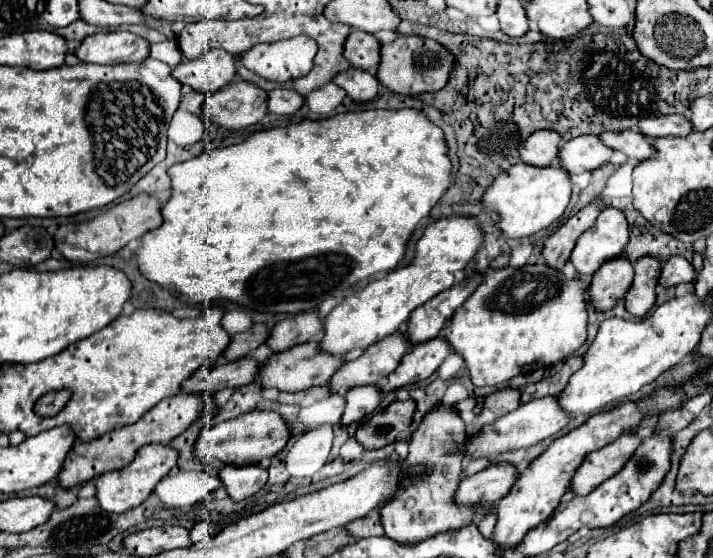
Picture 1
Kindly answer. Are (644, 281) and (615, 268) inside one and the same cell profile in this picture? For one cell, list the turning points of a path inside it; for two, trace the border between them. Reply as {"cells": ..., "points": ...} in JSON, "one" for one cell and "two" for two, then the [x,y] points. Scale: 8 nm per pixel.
{"cells":"two","points":[[624,297],[625,294],[630,290],[630,287],[632,286],[635,277],[633,262]]}

